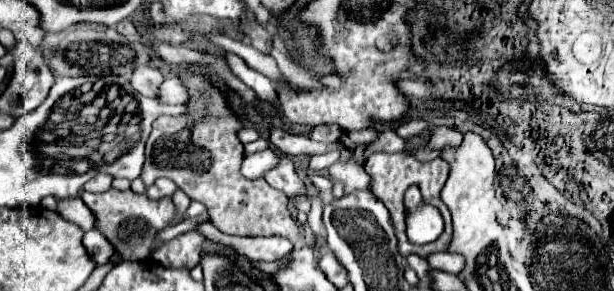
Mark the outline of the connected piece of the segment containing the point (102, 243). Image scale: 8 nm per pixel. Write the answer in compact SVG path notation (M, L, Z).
M91 229L91 231L87 231L83 235L83 245L93 255L93 259L95 259L97 265L107 263L111 259L111 255L113 255L113 245L97 229Z

